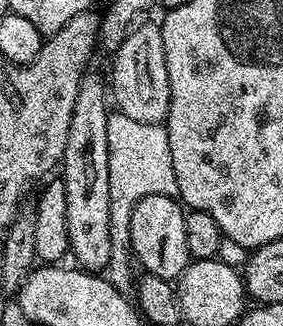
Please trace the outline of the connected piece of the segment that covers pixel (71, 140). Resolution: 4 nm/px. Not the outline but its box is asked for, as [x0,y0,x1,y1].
[61,70,110,270]

